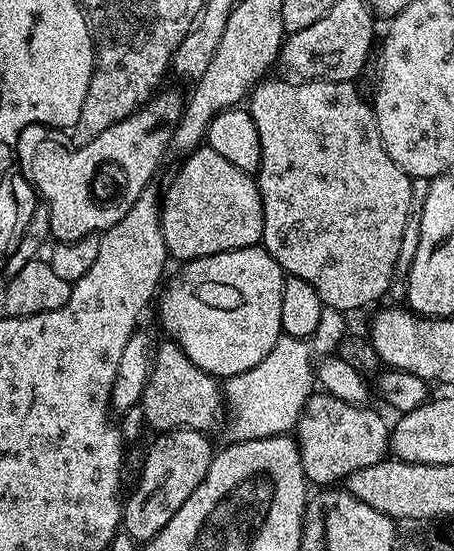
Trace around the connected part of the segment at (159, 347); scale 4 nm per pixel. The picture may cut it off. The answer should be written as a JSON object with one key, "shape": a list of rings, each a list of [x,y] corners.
{"shape":[[[172,341],[158,342],[153,352],[153,368],[149,371],[149,380],[141,394],[140,405],[145,415],[144,422],[154,427],[154,432],[178,431],[181,427],[189,427],[192,431],[212,432],[216,425],[217,418],[223,415],[223,387],[214,376],[208,375],[183,349],[179,344]]]}

